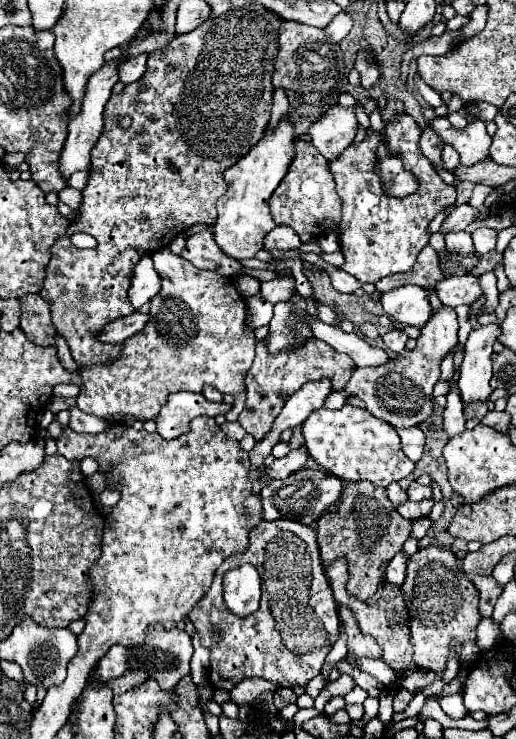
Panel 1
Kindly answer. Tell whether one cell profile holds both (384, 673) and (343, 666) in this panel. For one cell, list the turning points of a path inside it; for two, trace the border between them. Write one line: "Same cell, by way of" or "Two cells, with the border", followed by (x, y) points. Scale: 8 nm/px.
Two cells, with the border (353, 664), (355, 668), (376, 677), (378, 681), (385, 686), (386, 689)

